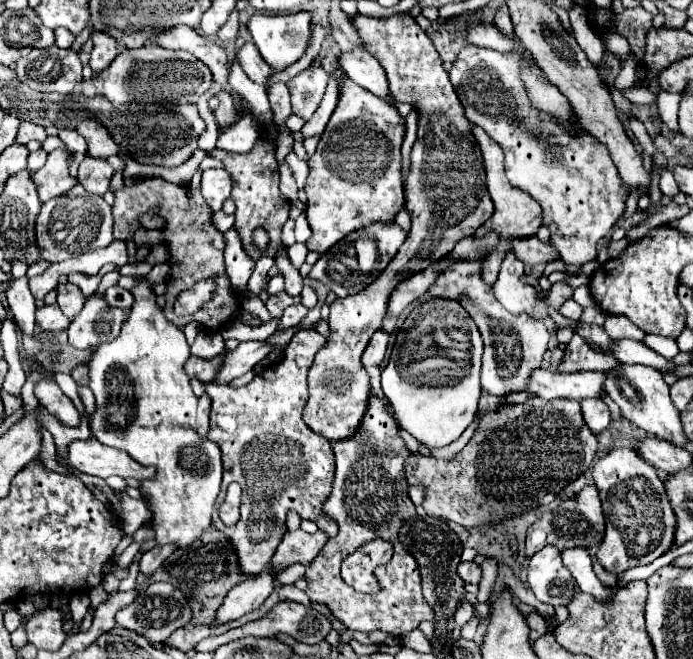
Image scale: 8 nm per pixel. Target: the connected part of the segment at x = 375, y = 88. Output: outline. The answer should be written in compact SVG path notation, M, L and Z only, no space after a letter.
M354 49L348 53L340 53L338 67L350 81L368 89L370 93L374 93L380 99L386 99L386 95L390 93L388 79L386 79L382 65L368 51Z

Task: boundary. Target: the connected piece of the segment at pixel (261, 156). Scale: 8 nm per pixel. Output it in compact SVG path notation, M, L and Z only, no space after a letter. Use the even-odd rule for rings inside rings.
M258 137L256 145L252 147L252 151L248 153L230 153L224 149L212 149L208 151L208 157L220 159L224 163L224 169L230 173L232 177L232 199L236 203L236 223L234 227L240 233L244 251L256 261L262 255L268 257L276 257L276 249L282 247L280 241L280 229L282 225L288 221L288 209L290 209L290 201L280 193L278 189L278 181L280 181L280 163L274 155L274 143L266 141L264 137ZM258 227L262 227L270 241L268 247L264 251L260 251L254 243L252 243L252 231L256 231Z

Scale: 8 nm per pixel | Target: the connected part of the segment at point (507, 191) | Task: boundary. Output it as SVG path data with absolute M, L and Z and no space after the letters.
M472 127L472 133L476 137L476 141L480 143L480 149L482 149L482 155L484 155L484 167L486 167L486 185L488 185L488 193L494 201L494 215L476 231L476 237L482 237L486 233L498 233L500 235L500 243L498 243L498 249L492 251L492 255L486 259L484 263L484 281L486 283L494 283L496 277L498 277L498 269L500 269L500 263L504 259L504 255L508 253L510 245L514 239L522 239L522 237L532 237L538 233L538 229L542 227L542 207L524 191L516 189L514 185L510 185L510 181L506 181L506 173L504 173L504 153L502 149L498 149L498 143L494 139L490 139L484 129L478 129L478 127Z

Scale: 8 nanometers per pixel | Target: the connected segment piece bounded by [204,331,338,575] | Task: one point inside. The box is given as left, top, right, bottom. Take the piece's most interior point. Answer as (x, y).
(280, 463)

